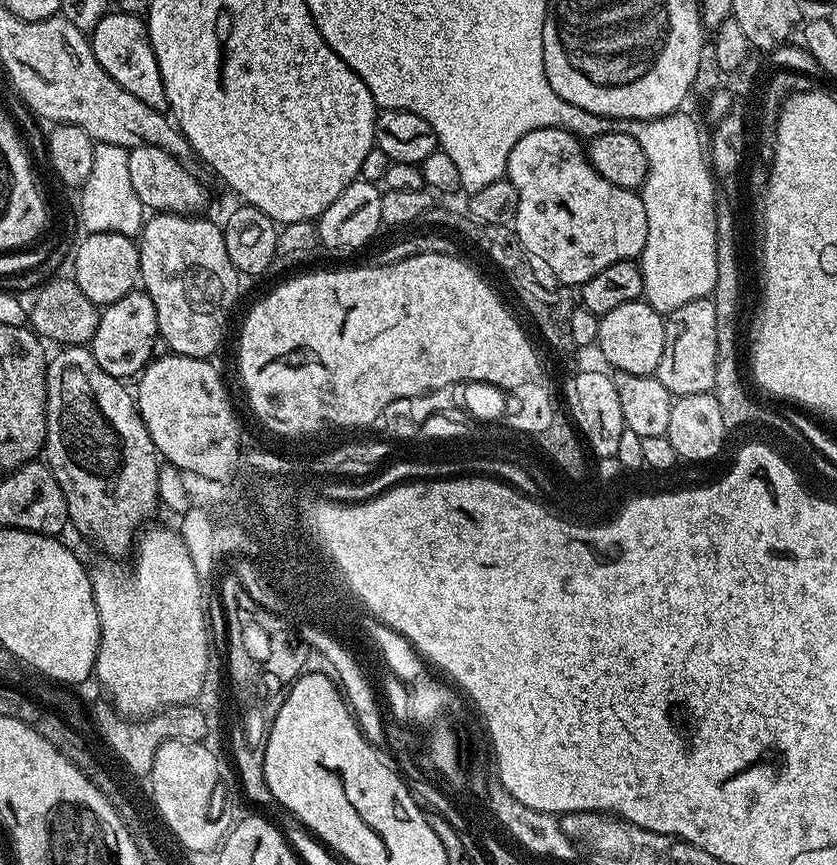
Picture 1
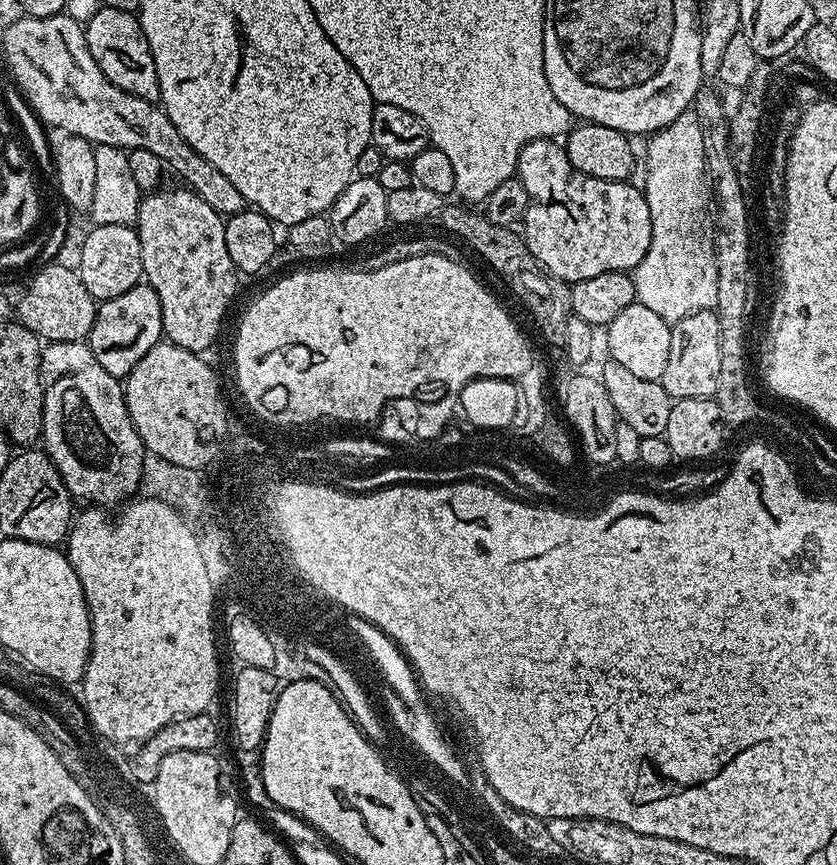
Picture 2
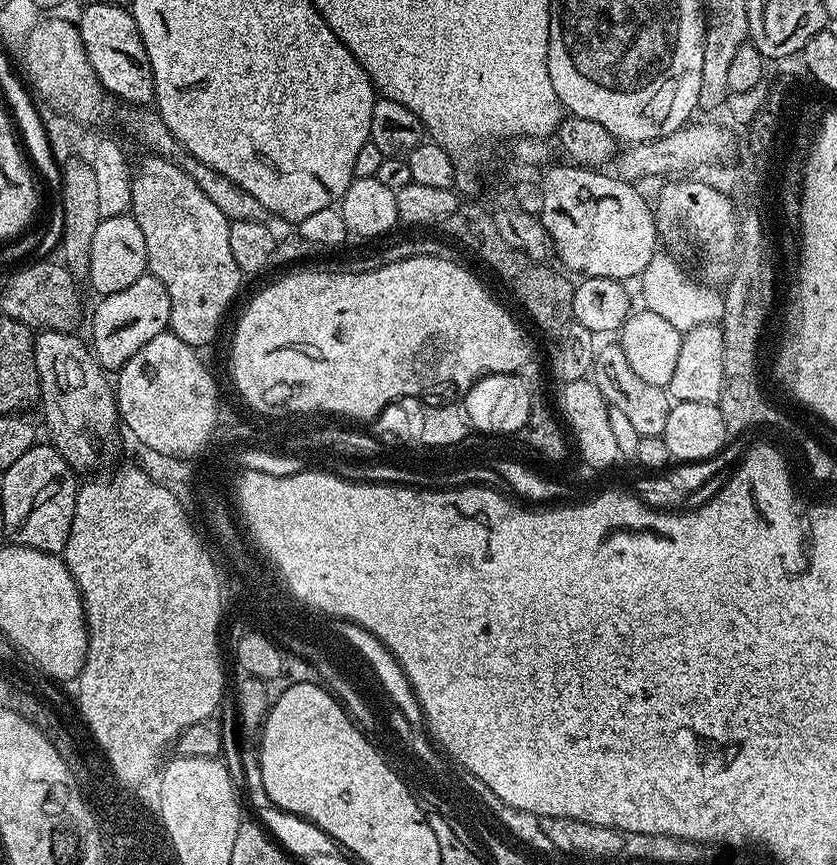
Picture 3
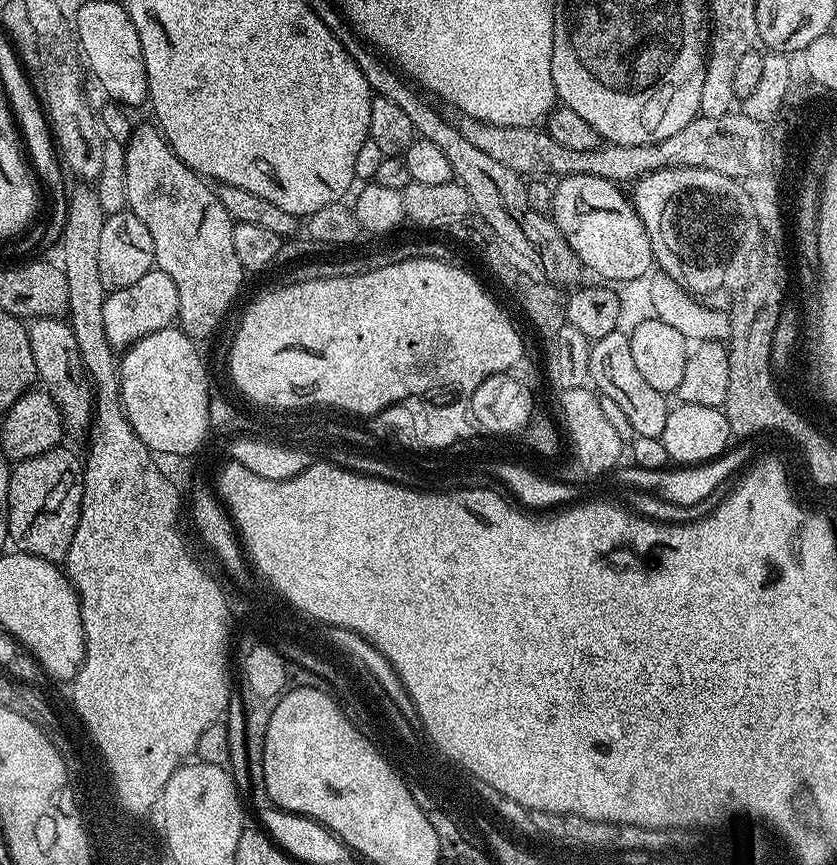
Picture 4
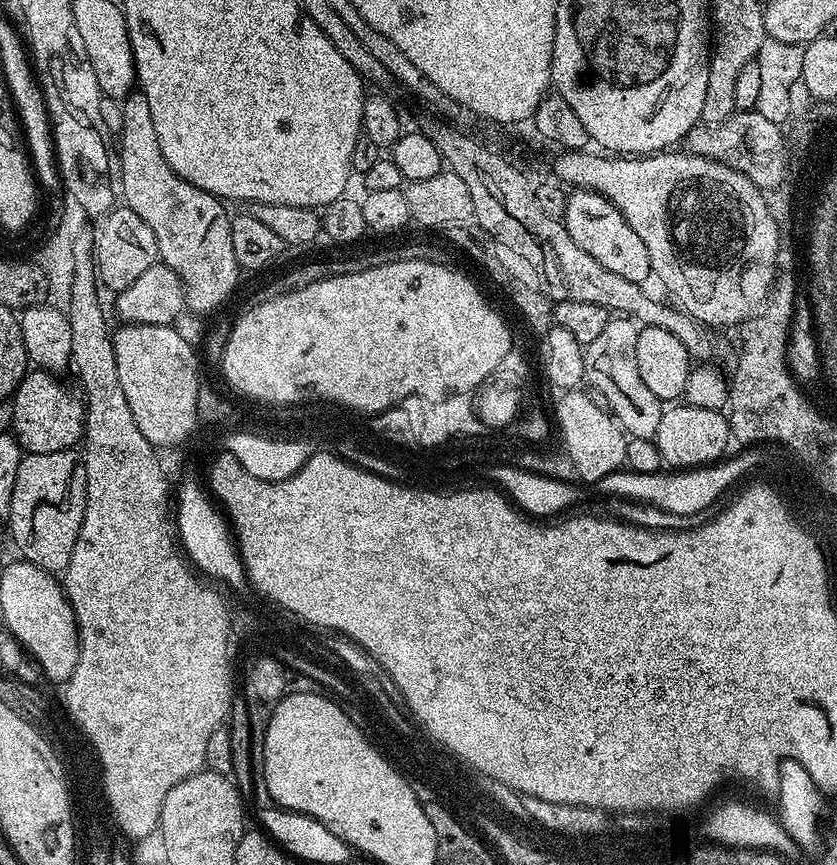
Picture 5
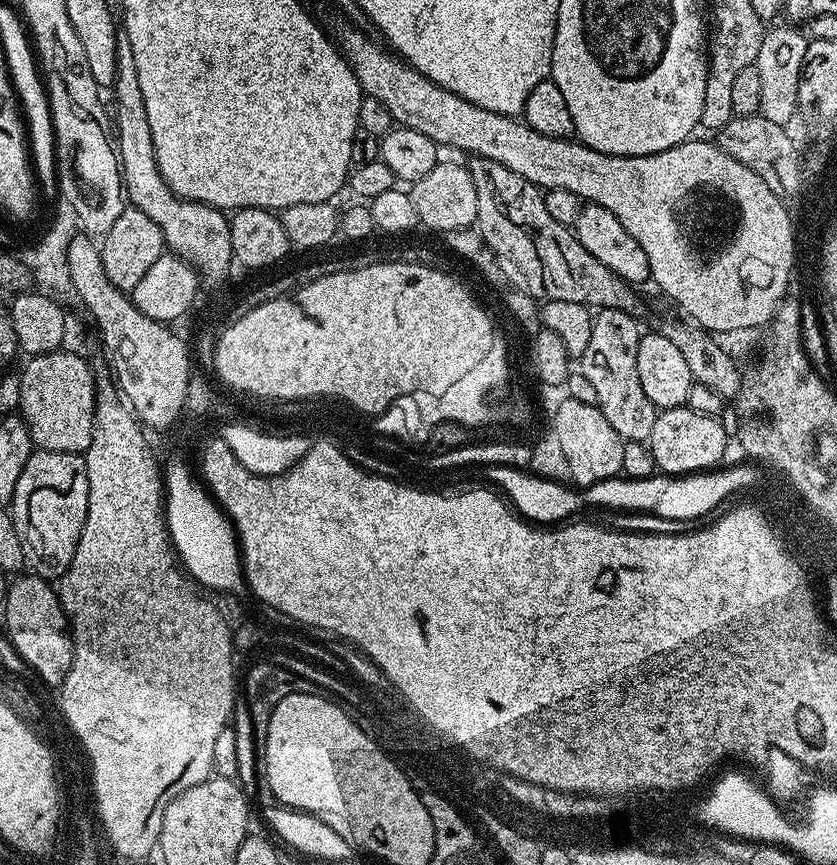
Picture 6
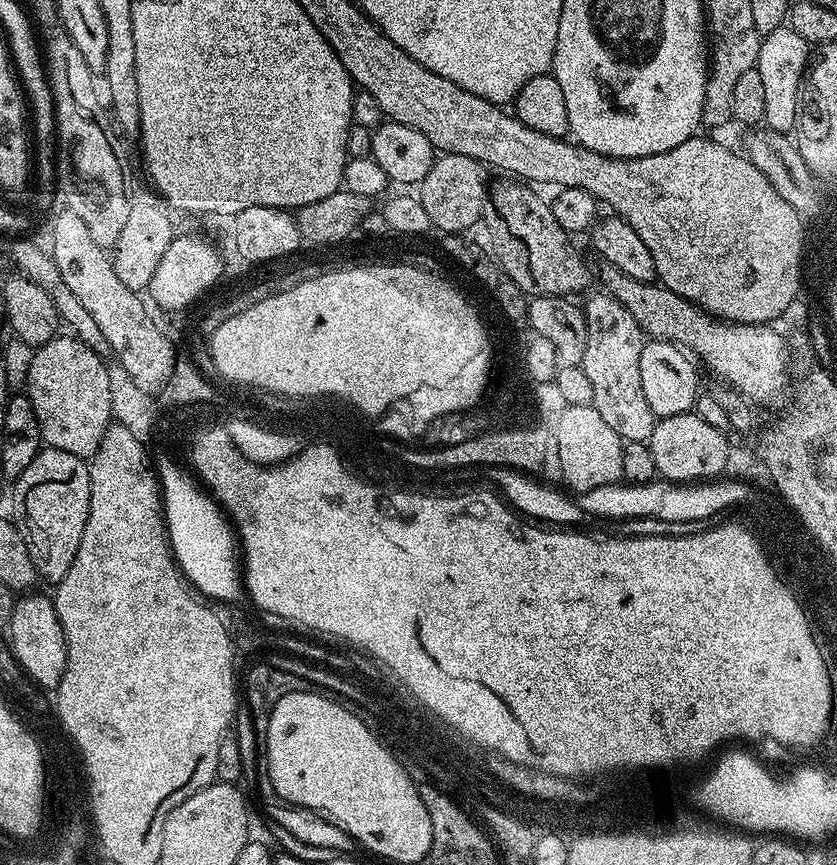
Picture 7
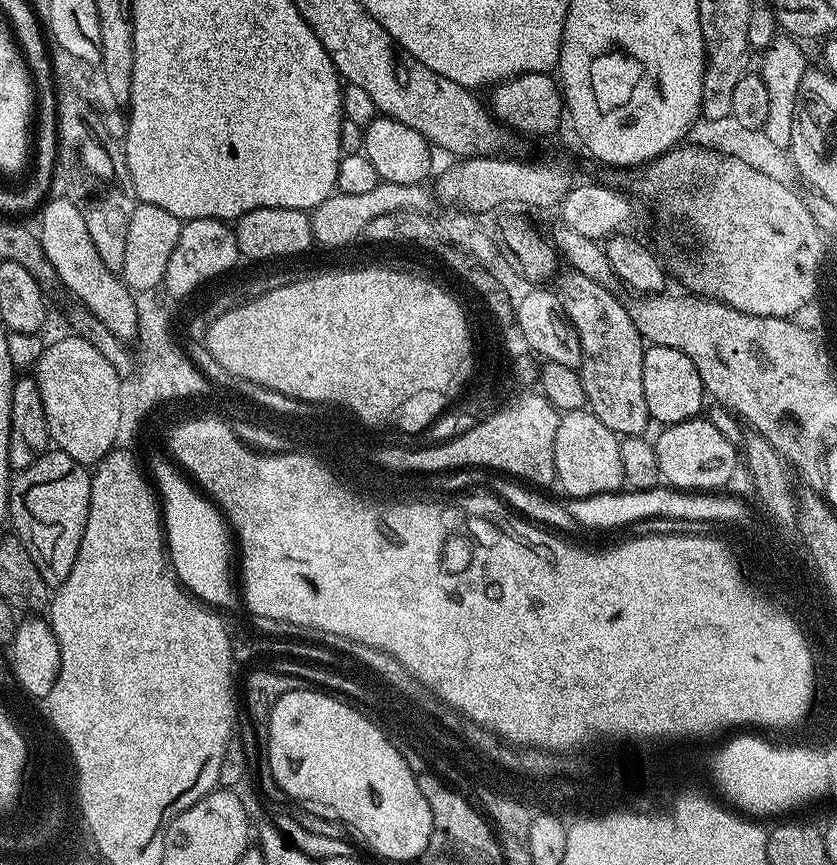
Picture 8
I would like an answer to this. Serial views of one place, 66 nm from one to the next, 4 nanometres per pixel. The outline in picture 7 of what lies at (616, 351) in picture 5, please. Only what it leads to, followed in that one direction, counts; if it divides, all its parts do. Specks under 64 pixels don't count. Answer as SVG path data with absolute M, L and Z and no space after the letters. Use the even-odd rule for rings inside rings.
M599 295L590 297L582 304L584 321L588 323L582 366L594 390L592 407L598 410L598 414L602 414L606 426L610 426L610 430L614 430L614 434L618 434L621 440L645 443L652 436L658 419L650 410L650 402L646 402L642 377L638 371L646 337L638 322L634 322L634 314L630 314L626 306L622 306L612 296Z

